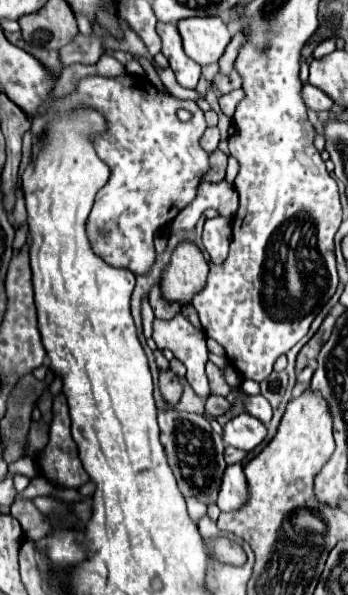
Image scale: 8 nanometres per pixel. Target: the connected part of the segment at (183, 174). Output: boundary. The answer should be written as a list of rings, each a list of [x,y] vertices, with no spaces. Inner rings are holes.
[[[94,75],[94,77],[80,79],[78,89],[72,95],[66,95],[66,97],[52,103],[52,111],[46,113],[44,117],[40,117],[32,125],[34,139],[38,139],[42,135],[44,125],[48,125],[48,119],[52,119],[56,115],[56,111],[58,111],[58,115],[64,115],[70,109],[80,107],[80,105],[102,109],[102,113],[108,119],[108,131],[98,135],[94,141],[98,157],[110,167],[110,179],[96,193],[94,209],[88,217],[86,227],[88,227],[88,237],[90,237],[92,249],[96,255],[104,257],[106,263],[126,267],[132,273],[142,275],[152,267],[152,263],[156,259],[154,241],[152,241],[154,231],[158,227],[170,225],[172,219],[194,199],[196,187],[198,187],[198,183],[202,183],[204,171],[208,171],[208,153],[198,143],[204,129],[206,129],[204,113],[194,101],[182,101],[182,99],[158,93],[158,89],[146,77],[140,77],[140,75],[122,75],[122,77]],[[178,109],[190,111],[192,113],[190,121],[182,123],[176,115]]]

